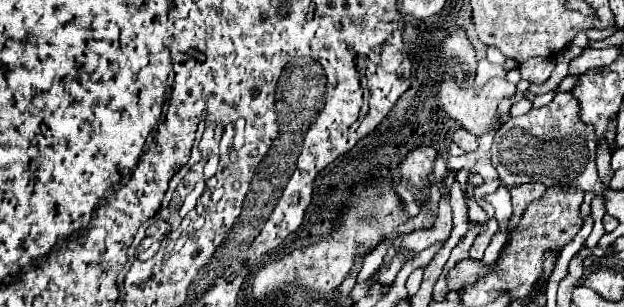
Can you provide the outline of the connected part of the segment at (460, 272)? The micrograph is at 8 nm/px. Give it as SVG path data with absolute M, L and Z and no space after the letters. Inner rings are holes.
M464 259L460 261L448 275L448 291L458 291L462 285L466 283L474 283L482 277L486 277L488 273L494 271L494 263L492 265L486 265L484 261L476 261L476 259Z

